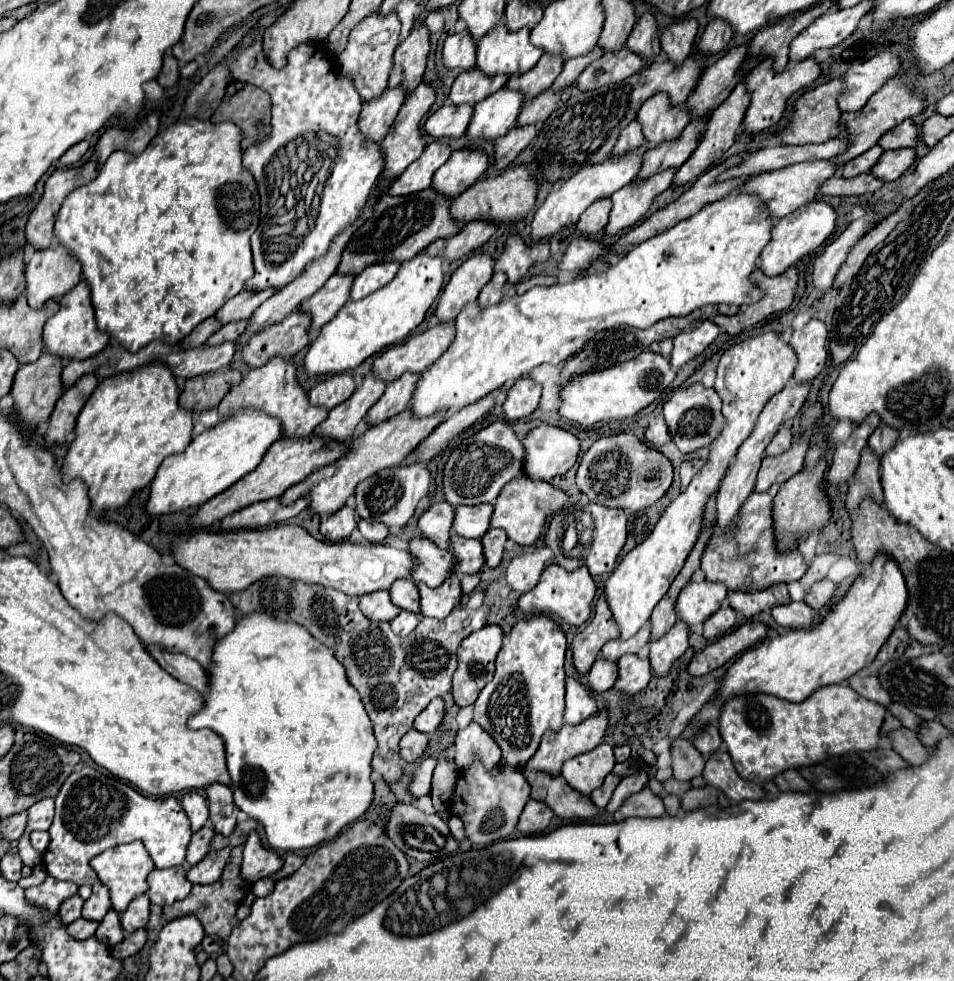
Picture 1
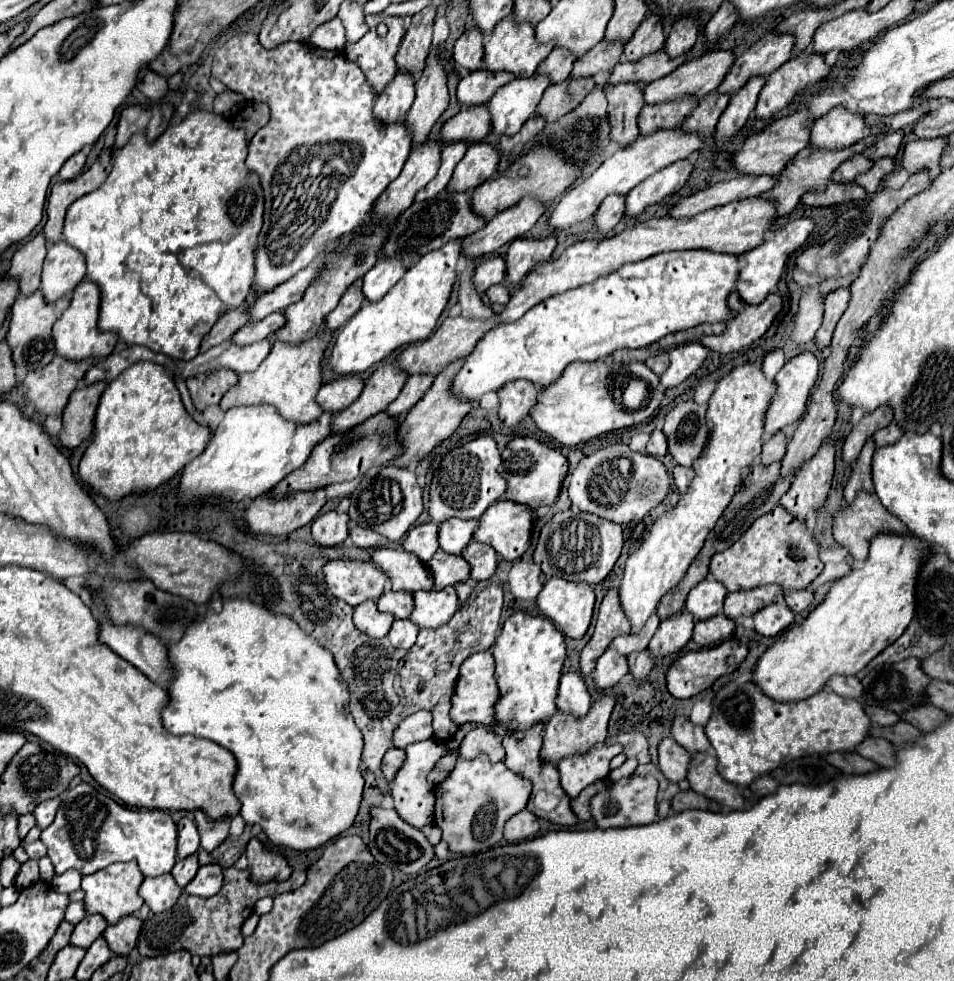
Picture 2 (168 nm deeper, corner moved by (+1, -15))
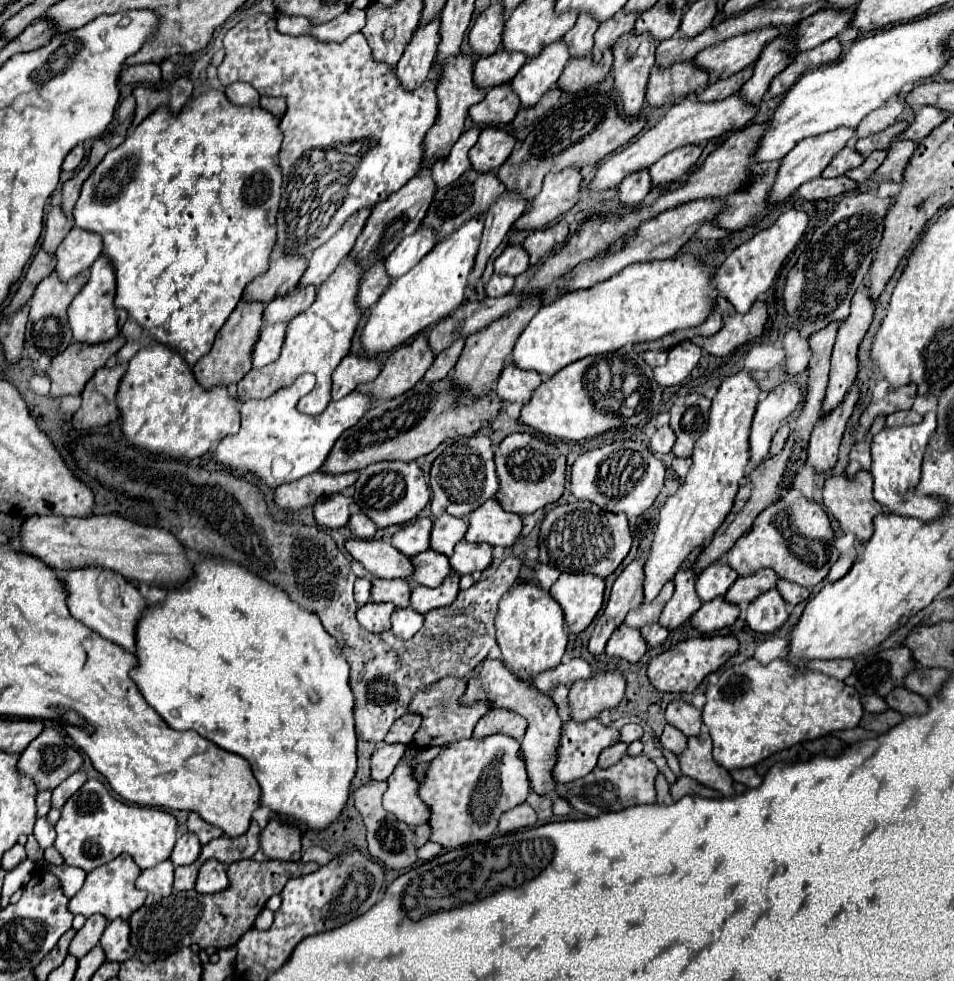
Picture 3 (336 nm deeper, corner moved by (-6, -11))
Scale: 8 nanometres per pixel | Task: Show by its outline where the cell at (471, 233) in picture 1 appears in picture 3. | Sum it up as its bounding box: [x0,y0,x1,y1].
[509,168,581,236]

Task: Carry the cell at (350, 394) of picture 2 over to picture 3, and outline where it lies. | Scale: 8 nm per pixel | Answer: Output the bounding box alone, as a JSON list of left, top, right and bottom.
[331,356,379,400]

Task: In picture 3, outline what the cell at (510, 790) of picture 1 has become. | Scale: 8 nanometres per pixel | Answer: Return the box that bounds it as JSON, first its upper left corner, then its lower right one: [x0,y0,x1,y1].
[419,734,529,850]

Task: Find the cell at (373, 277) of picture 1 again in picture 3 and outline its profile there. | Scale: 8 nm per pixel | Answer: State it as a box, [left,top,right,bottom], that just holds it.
[385,230,435,280]

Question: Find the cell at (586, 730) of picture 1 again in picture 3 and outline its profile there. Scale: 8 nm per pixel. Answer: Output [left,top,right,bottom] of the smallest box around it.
[569,672,625,722]

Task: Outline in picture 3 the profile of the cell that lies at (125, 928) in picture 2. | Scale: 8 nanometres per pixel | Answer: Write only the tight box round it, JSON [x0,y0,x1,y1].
[99,920,135,962]

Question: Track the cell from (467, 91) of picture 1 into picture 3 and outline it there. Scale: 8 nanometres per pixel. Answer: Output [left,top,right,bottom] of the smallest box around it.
[473,50,527,90]

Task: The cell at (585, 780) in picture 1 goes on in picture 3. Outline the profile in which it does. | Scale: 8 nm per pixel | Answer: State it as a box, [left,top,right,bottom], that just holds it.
[553,720,619,784]

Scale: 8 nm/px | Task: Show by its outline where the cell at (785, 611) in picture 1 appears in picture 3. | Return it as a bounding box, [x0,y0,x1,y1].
[747,588,789,634]

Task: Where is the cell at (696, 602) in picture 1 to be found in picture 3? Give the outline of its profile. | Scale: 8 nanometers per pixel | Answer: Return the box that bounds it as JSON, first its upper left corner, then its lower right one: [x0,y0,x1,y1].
[697,562,737,602]

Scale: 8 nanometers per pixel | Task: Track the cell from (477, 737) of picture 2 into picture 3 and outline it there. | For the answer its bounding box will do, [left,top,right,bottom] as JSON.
[473,710,527,740]

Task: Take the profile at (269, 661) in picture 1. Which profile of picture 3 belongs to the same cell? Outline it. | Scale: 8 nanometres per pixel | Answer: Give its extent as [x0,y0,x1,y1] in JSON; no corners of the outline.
[131,558,357,830]

